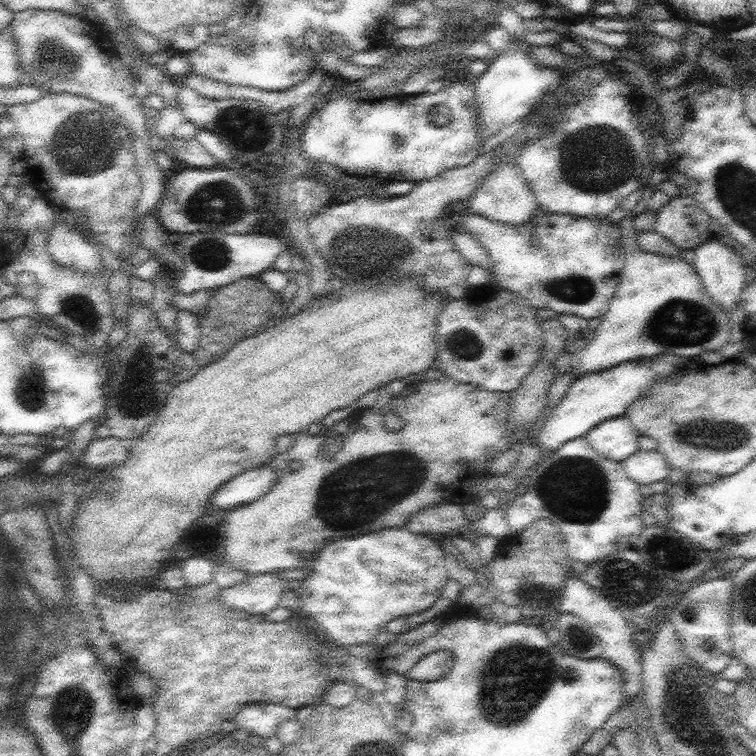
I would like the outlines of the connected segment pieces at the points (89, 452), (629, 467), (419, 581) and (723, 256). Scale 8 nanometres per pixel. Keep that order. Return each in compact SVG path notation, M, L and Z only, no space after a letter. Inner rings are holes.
M114 436L93 438L79 459L82 464L99 471L118 467L128 459L133 442L119 440Z
M658 449L639 450L623 460L629 478L638 484L654 484L667 479L671 472L670 463Z
M406 525L383 528L368 534L328 543L318 552L312 574L293 584L301 599L300 614L313 617L330 640L341 647L375 641L386 623L399 616L410 616L429 609L442 594L450 576L445 551L438 537L412 532Z
M718 238L700 244L695 253L693 266L702 278L708 296L712 296L712 300L731 315L738 308L744 289L750 280L749 271L745 268L746 254L734 244L721 244Z

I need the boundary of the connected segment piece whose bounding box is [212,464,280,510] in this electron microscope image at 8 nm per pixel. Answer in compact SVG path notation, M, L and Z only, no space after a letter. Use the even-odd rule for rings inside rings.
M270 464L248 469L239 476L222 484L218 492L214 492L212 508L236 508L258 500L268 494L279 481L280 476Z

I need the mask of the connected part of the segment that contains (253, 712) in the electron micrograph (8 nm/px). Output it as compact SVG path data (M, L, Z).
M253 703L236 716L235 722L248 733L266 741L279 732L282 722L296 719L297 712L282 704Z

